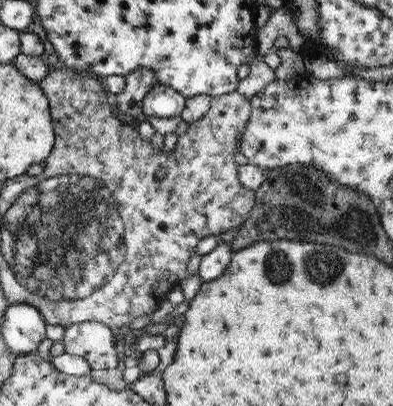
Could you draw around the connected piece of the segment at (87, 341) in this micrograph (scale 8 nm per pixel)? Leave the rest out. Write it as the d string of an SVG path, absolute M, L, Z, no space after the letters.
M83 321L65 328L65 353L79 355L89 362L91 370L117 367L122 356L117 353L111 328L98 321Z

